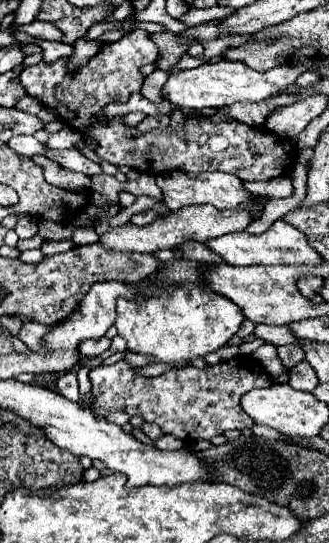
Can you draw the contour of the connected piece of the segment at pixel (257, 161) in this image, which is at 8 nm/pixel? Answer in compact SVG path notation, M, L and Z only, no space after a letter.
M134 30L118 42L104 44L86 66L80 66L74 72L68 68L70 58L60 58L56 62L42 60L34 66L28 66L20 74L20 84L48 110L54 110L72 130L92 140L96 144L96 156L114 166L128 166L154 176L168 170L220 170L238 174L238 178L242 178L244 182L272 180L286 176L292 170L296 162L296 146L292 146L290 140L266 130L266 126L248 126L238 120L212 122L202 114L190 114L180 128L154 128L142 136L128 138L126 130L130 130L132 126L124 124L124 116L98 120L98 114L108 104L124 104L128 102L130 94L140 92L144 82L140 66L154 64L156 58L158 48L154 46L154 42L150 42L148 32Z

